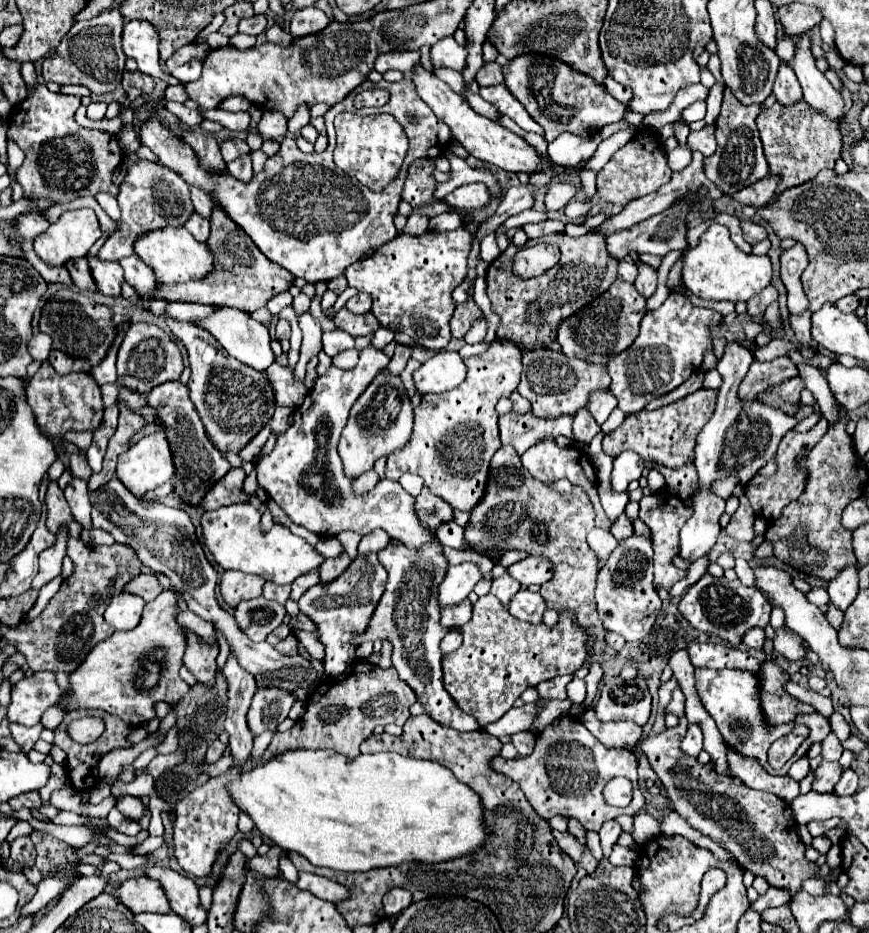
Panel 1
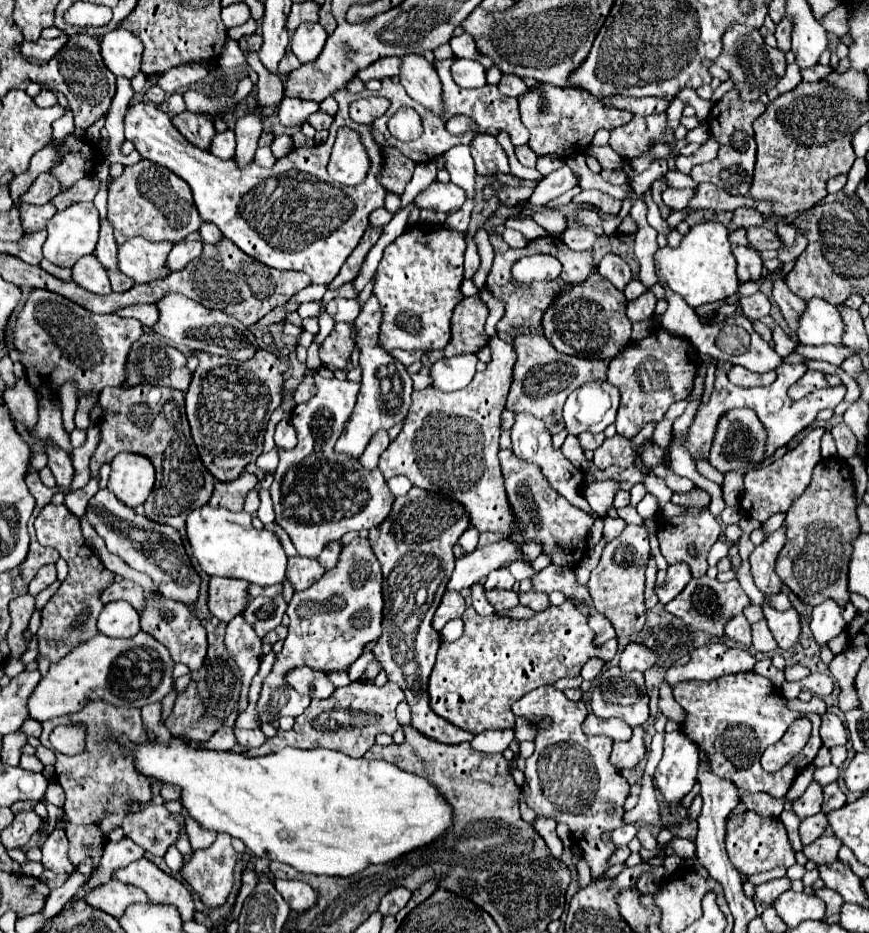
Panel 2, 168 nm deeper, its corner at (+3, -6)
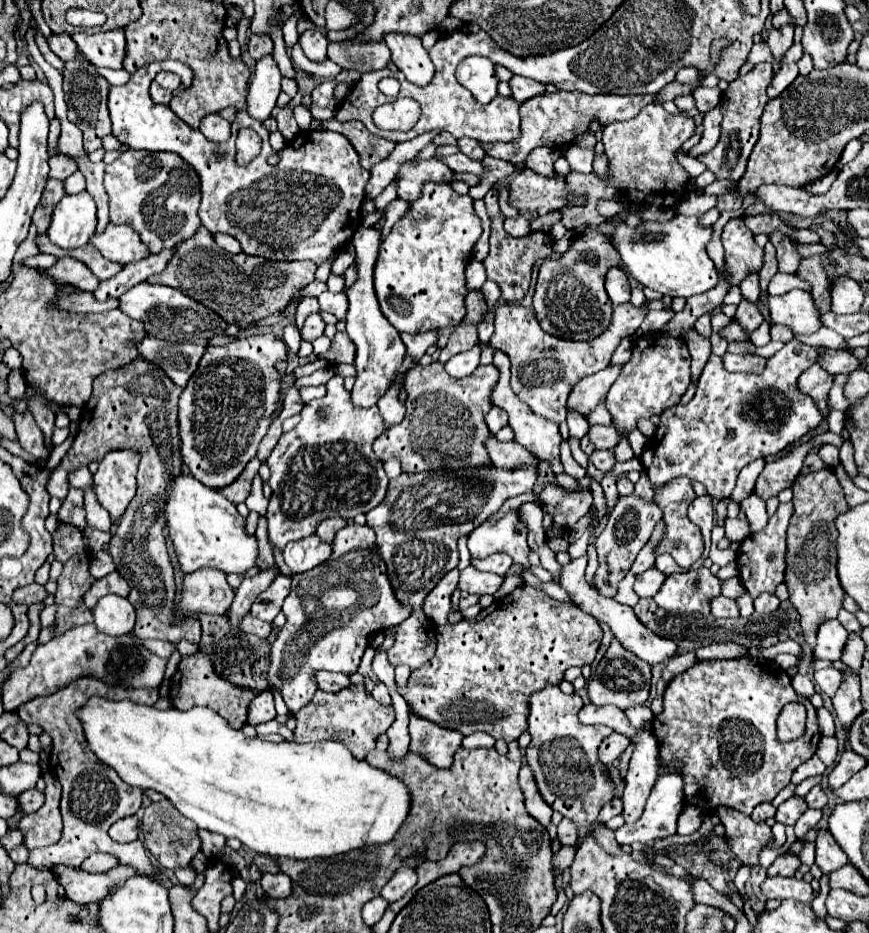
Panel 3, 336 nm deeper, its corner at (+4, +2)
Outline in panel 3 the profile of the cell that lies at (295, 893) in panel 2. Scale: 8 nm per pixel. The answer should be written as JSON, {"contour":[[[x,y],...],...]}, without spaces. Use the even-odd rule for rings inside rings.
{"contour":[[[263,873],[261,875],[261,889],[265,891],[265,895],[273,897],[273,899],[283,899],[289,897],[291,891],[291,879],[285,873]]]}

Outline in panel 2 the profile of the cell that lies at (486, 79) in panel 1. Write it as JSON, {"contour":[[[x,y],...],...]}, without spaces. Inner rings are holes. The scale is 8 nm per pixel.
{"contour":[[[502,75],[502,79],[500,79],[500,83],[498,83],[498,89],[500,89],[500,93],[502,95],[508,95],[508,97],[518,97],[518,95],[522,95],[528,87],[526,87],[526,83],[522,81],[522,79],[518,79],[516,75]]]}

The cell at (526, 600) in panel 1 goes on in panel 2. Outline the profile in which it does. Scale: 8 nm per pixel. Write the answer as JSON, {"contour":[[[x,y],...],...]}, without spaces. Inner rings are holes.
{"contour":[[[512,589],[510,591],[486,591],[486,597],[496,611],[508,611],[520,605],[518,593]]]}

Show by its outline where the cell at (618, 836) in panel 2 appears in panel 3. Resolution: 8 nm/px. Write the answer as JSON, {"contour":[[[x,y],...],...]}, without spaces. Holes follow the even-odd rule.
{"contour":[[[677,771],[661,775],[657,779],[657,783],[655,783],[655,787],[653,787],[653,791],[649,795],[649,799],[647,799],[643,815],[635,823],[625,823],[623,827],[619,827],[615,831],[617,845],[623,847],[623,845],[631,845],[635,841],[647,843],[647,841],[655,841],[655,839],[663,839],[663,837],[675,835],[675,831],[677,831],[677,819],[679,819],[681,809],[683,809],[683,803],[681,803],[681,775],[677,775]]]}

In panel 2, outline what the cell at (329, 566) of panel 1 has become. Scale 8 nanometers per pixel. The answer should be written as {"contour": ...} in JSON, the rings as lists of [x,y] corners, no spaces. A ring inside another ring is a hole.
{"contour":[[[334,541],[334,543],[330,543],[320,555],[318,555],[318,561],[320,561],[320,565],[328,571],[328,569],[334,569],[336,567],[336,563],[338,563],[338,557],[340,557],[340,551],[342,551],[342,547],[340,547],[340,541]]]}

